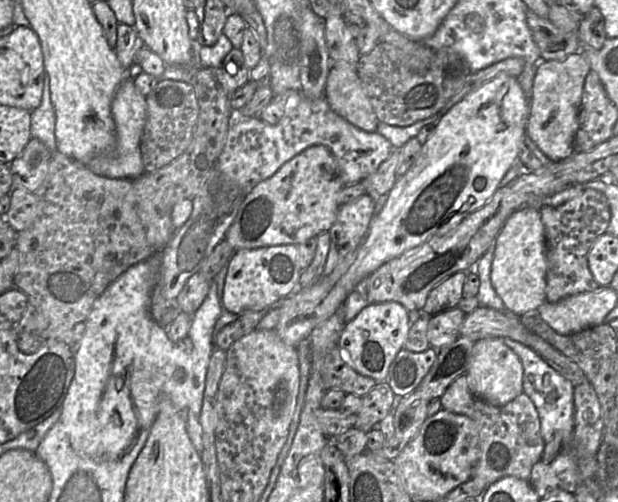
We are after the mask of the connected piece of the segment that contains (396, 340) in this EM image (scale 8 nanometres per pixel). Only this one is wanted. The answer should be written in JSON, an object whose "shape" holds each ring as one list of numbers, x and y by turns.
{"shape":[[395,301,370,303,345,324,338,347,358,373,377,382,383,382,387,379,391,363,403,348,410,326,408,310,400,303]]}

